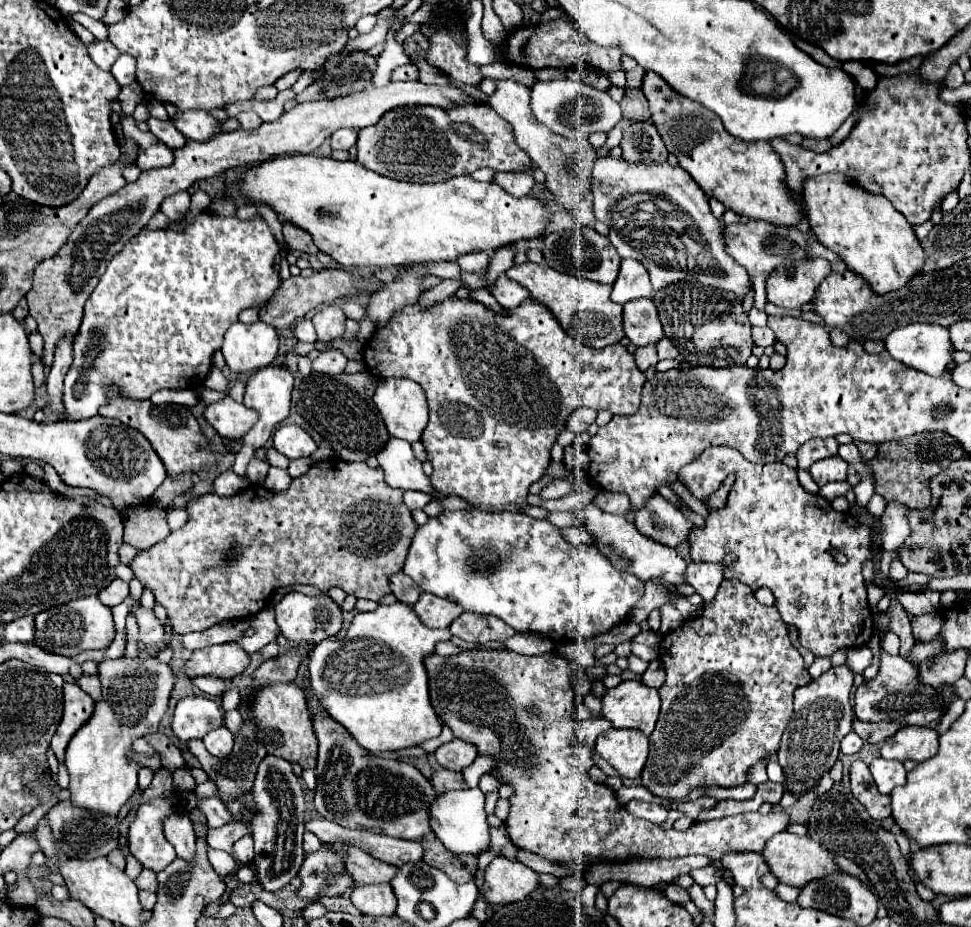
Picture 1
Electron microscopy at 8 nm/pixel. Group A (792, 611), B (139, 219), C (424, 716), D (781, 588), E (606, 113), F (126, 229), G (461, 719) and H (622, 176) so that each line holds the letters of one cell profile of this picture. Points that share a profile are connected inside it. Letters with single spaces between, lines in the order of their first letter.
A D
B F
C
E
G
H

